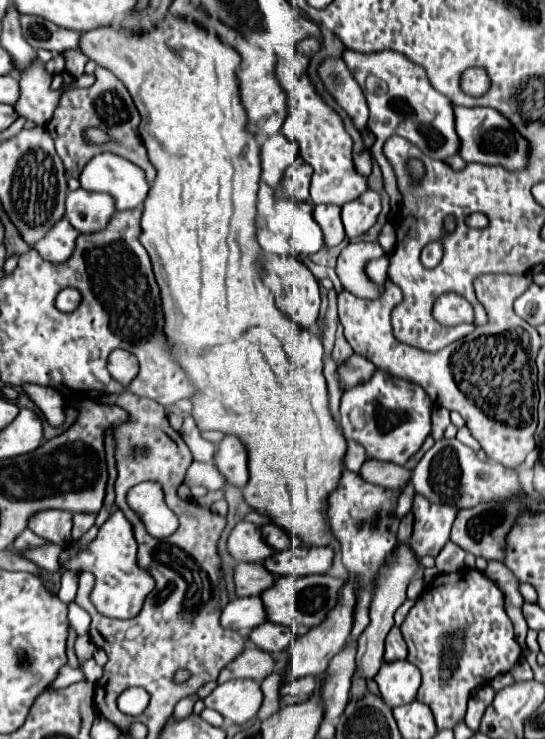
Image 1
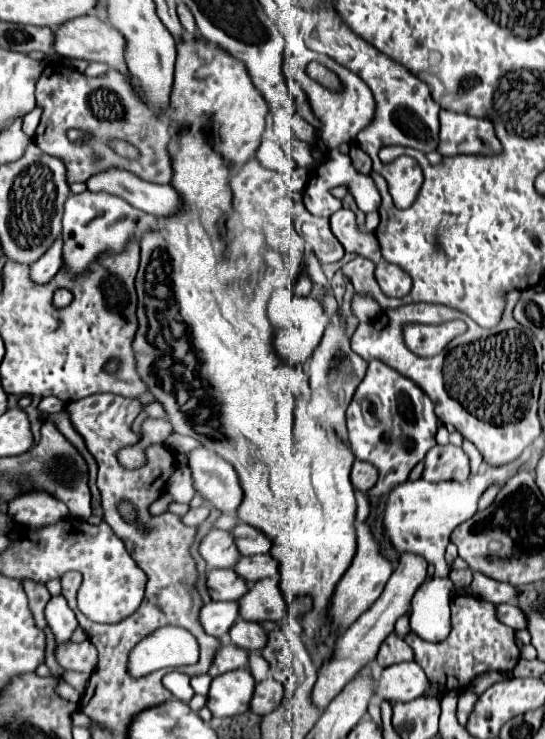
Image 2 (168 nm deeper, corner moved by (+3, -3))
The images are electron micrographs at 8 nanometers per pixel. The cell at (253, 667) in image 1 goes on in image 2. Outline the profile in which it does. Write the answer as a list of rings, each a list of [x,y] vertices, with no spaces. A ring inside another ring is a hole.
[[[224,644],[216,658],[214,658],[214,664],[210,668],[210,676],[216,678],[220,674],[226,674],[230,670],[240,670],[240,668],[248,668],[248,652],[234,646],[234,644]]]

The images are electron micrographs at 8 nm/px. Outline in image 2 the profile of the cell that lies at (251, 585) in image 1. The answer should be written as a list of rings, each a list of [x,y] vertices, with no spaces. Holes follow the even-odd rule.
[[[210,570],[208,572],[208,590],[212,600],[240,600],[248,592],[244,578],[238,578],[234,570]]]

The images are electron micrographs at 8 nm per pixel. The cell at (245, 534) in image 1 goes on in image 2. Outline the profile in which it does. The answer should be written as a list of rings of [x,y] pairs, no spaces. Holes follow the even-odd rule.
[[[212,530],[200,544],[200,554],[208,562],[208,568],[234,568],[234,562],[242,558],[230,538],[230,530]]]

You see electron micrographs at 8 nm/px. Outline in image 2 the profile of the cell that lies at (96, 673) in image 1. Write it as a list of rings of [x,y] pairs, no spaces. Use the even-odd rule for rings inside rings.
[[[62,594],[50,598],[46,606],[46,620],[58,642],[70,642],[72,632],[78,626],[78,622],[76,622],[74,612],[68,608],[66,598],[62,598]]]

